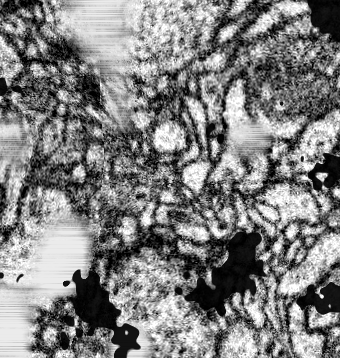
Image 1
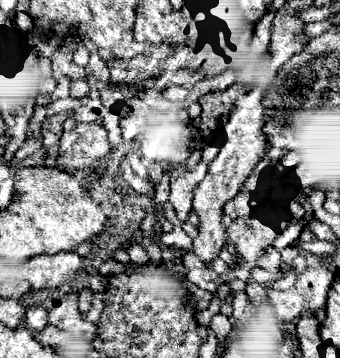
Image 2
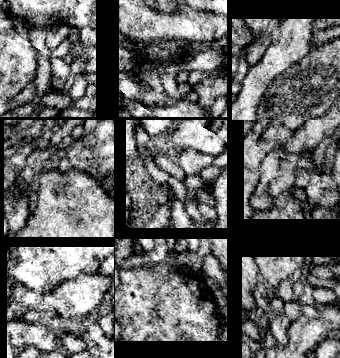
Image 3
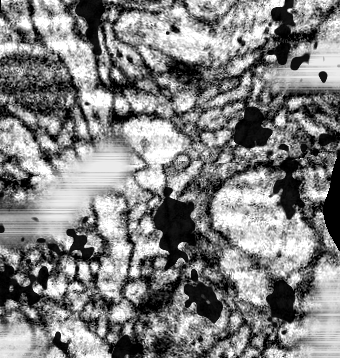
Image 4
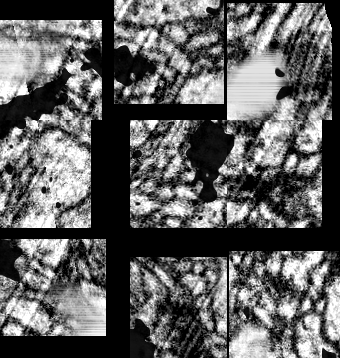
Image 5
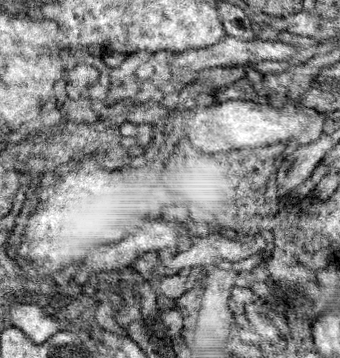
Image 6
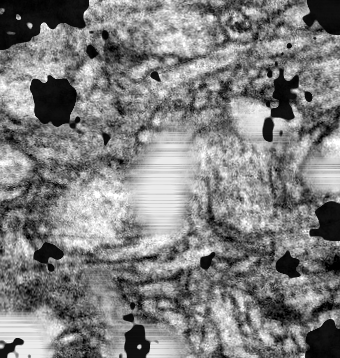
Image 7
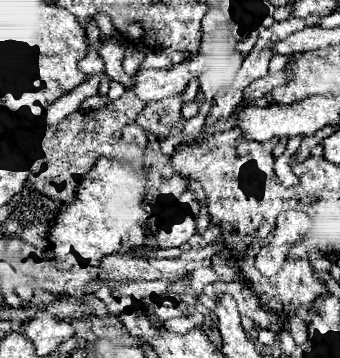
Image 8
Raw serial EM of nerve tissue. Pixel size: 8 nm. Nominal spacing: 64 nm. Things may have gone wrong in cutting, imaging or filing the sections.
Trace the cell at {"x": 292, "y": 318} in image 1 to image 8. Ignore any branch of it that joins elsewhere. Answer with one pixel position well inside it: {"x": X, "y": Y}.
{"x": 326, "y": 325}

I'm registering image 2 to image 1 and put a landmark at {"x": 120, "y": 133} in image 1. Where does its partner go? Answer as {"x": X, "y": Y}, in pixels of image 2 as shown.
{"x": 102, "y": 145}

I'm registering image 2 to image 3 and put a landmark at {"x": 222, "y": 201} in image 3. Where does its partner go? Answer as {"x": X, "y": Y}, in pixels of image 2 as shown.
{"x": 201, "y": 215}

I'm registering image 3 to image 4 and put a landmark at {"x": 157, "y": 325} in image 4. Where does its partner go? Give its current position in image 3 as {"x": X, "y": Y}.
{"x": 191, "y": 312}

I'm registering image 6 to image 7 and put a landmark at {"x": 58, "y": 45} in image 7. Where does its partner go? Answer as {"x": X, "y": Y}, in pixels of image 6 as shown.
{"x": 54, "y": 49}

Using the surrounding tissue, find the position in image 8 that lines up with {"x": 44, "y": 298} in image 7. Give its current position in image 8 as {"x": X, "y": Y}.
{"x": 39, "y": 312}

